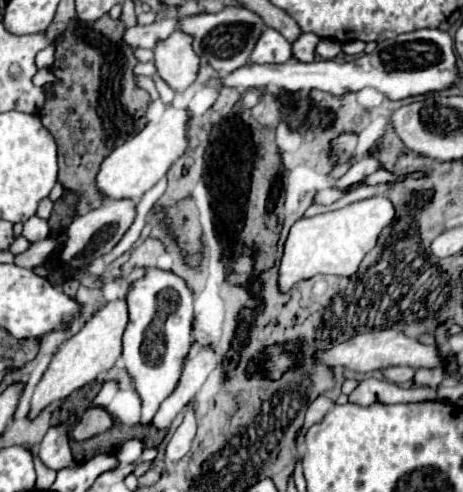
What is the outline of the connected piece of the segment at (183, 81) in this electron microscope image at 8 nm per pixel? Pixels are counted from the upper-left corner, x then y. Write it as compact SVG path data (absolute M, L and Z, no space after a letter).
M173 31L167 39L155 45L155 67L159 77L177 91L185 91L197 77L199 57L193 51L193 37L183 31Z

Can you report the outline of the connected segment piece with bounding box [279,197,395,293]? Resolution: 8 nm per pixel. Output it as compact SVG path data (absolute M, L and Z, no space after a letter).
M387 197L361 199L337 211L329 211L309 219L299 219L289 229L289 235L283 245L283 257L279 265L281 293L287 293L299 281L307 281L315 275L353 277L359 271L363 257L377 245L381 231L393 221L395 209Z

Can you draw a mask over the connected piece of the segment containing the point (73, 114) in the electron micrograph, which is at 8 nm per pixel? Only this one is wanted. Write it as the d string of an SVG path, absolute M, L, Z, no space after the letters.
M109 15L99 17L95 23L81 25L79 19L75 19L55 41L55 61L51 65L51 73L57 77L55 83L45 83L45 95L47 101L41 109L41 121L49 129L49 133L55 137L57 153L59 153L59 183L75 191L79 195L77 203L77 215L83 215L91 209L97 209L103 203L103 197L99 197L95 189L95 173L99 171L99 165L115 145L121 145L127 141L127 137L133 135L133 123L135 133L143 127L143 117L149 107L149 93L139 89L135 85L135 73L133 67L137 59L133 57L133 49L129 45L123 45L123 23L119 19L111 19Z

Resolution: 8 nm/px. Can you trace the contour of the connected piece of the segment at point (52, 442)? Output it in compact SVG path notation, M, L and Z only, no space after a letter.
M69 417L69 421L65 421L63 425L49 429L39 445L39 457L49 469L59 471L63 467L77 467L77 463L71 457L67 439L71 423L75 423L75 417Z

